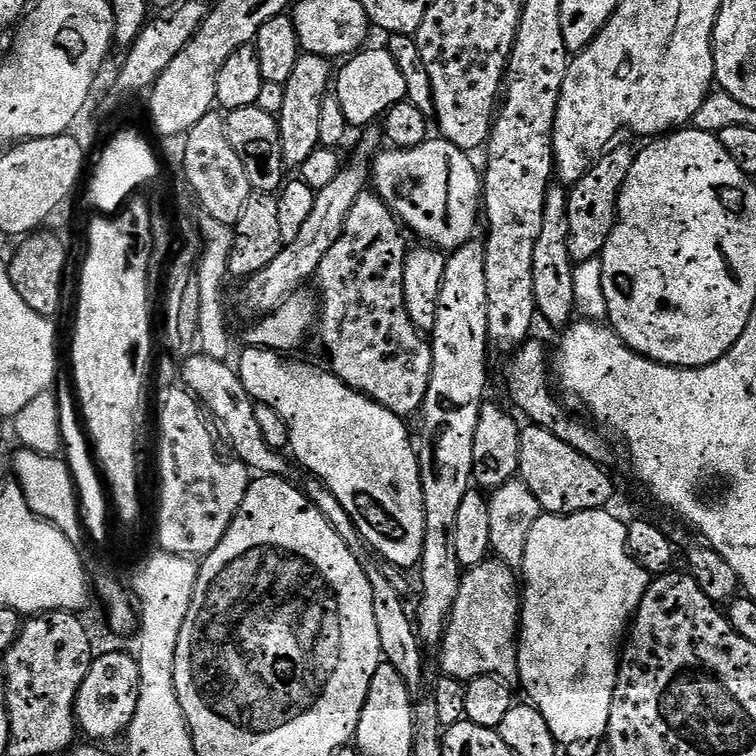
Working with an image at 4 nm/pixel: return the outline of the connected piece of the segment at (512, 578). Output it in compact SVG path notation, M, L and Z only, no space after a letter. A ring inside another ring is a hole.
M498 558L484 560L478 566L467 569L460 583L458 598L452 607L444 638L438 645L440 672L445 676L457 676L465 682L479 676L500 676L512 682L520 675L518 670L518 637L520 635L520 606L522 588L517 573Z

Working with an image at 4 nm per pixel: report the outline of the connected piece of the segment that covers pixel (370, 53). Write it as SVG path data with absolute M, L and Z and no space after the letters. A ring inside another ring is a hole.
M365 47L355 56L343 61L344 69L334 76L334 95L338 106L342 106L342 114L346 114L346 122L353 129L367 129L381 119L396 103L406 100L406 78L402 78L402 70L398 70L398 62L388 52L387 47Z

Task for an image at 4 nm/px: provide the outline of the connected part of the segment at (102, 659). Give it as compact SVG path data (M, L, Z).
M104 652L95 657L90 666L90 674L86 674L86 682L78 690L76 699L76 722L81 733L84 732L89 741L104 742L115 736L123 737L127 733L134 710L138 710L138 694L140 693L140 661L128 652Z

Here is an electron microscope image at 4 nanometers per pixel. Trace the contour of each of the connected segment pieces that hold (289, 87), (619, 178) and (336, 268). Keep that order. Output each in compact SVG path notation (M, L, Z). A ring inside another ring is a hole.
M302 54L298 62L294 62L294 70L284 84L285 98L278 119L282 138L282 158L289 169L299 169L300 165L306 162L306 158L310 158L320 139L318 114L324 97L329 95L330 81L334 76L334 68L328 64L331 64L329 57Z
M609 147L590 171L577 184L571 185L568 192L568 253L573 265L597 259L616 225L616 207L622 182L626 182L626 174L630 174L630 166L636 157L633 149L616 147Z
M365 190L358 198L358 202L354 202L354 210L350 210L350 214L346 218L346 226L342 230L338 242L334 242L334 246L330 246L330 250L326 250L326 258L322 258L322 266L318 266L316 271L314 285L316 284L317 288L315 291L317 293L320 291L324 295L318 300L318 333L320 332L320 340L324 343L325 350L328 351L329 362L327 361L327 363L330 365L330 371L346 386L350 386L356 392L363 392L365 396L370 397L374 402L378 402L383 408L393 412L395 416L408 418L411 412L419 413L424 407L426 390L432 377L432 346L422 335L420 329L414 326L414 322L410 322L410 314L406 314L406 298L402 290L402 270L404 269L404 257L406 255L403 235L405 236L405 233L402 231L400 221L385 206L384 199L377 196L375 191Z

